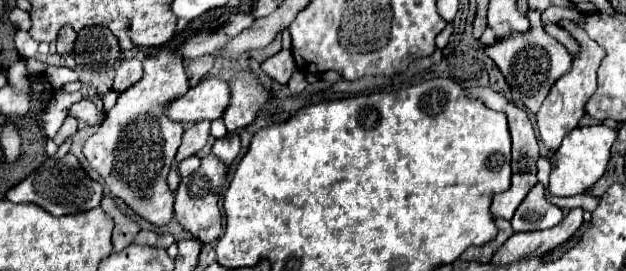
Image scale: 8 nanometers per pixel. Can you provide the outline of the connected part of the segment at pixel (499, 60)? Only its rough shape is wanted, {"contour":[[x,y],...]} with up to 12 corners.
{"contour":[[540,26],[486,48],[536,114],[552,84],[572,68],[566,48]]}

